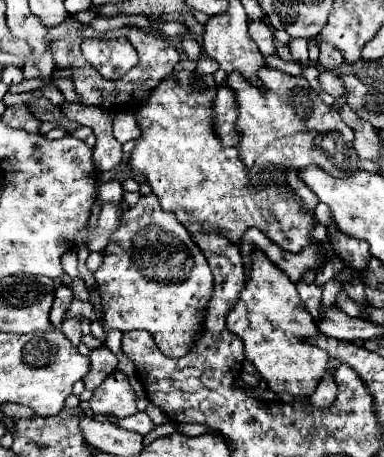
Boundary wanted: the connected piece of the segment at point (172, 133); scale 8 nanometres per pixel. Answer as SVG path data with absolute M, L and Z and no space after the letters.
M176 72L174 78L168 76L166 80L162 80L160 86L154 88L154 92L150 94L150 102L140 108L138 126L142 128L142 134L140 138L136 138L138 146L132 150L132 156L128 162L130 168L146 176L162 208L166 212L174 212L178 222L184 224L190 234L218 232L226 236L232 244L240 246L244 232L248 228L258 228L286 252L298 254L302 252L302 248L318 246L318 242L310 240L310 228L316 226L316 220L302 208L302 204L292 196L292 192L286 188L286 194L284 194L284 188L278 188L278 184L270 186L268 190L254 192L254 188L250 188L250 182L246 180L246 168L242 168L238 150L224 148L220 138L214 134L212 104L214 104L216 92L218 88L216 88L214 76L198 78L196 72Z

